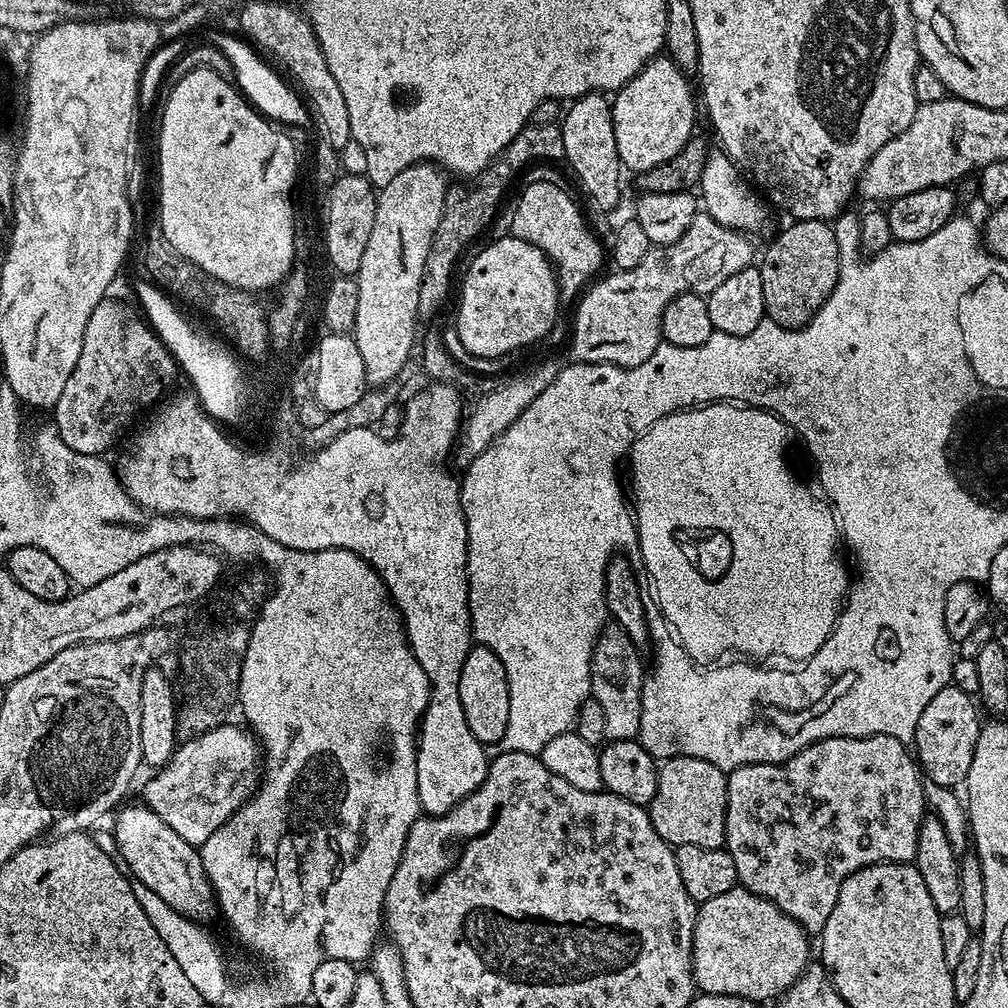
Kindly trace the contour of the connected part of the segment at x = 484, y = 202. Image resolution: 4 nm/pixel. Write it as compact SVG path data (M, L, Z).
M529 123L506 146L503 152L488 165L484 171L479 172L474 177L465 179L461 188L449 187L448 196L444 199L444 213L442 222L438 222L438 230L432 239L430 254L426 258L424 267L424 277L422 286L418 294L418 310L420 316L432 316L444 304L444 299L448 296L448 279L452 276L452 271L456 268L456 259L460 256L460 251L471 242L475 236L480 236L484 232L484 227L496 216L496 207L500 204L500 199L504 196L504 191L508 188L508 183L512 180L512 175L519 168L524 168L527 164L532 164L535 160L564 160L564 147L562 146L562 134L560 124L534 124Z

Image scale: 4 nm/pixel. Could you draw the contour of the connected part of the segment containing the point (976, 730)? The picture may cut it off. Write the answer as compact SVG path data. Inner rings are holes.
M949 686L938 690L938 694L930 698L926 710L922 710L922 718L918 718L914 756L923 775L933 779L939 786L955 789L968 779L974 746L982 727L982 719L976 713L976 708L977 701L969 693L962 688Z

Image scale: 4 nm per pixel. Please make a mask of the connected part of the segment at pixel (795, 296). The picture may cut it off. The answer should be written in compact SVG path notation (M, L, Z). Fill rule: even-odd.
M797 220L789 223L789 228L784 228L772 241L768 244L768 249L764 252L764 257L758 260L760 277L762 278L762 298L764 299L764 314L767 319L772 320L778 326L783 328L804 328L814 318L814 314L818 314L818 310L826 302L826 298L830 298L830 294L834 290L834 286L840 277L840 251L838 250L838 238L836 237L836 229L827 220Z

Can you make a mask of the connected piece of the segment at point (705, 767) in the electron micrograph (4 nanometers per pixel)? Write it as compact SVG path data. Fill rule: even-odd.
M670 756L659 765L656 777L658 790L646 807L650 822L660 837L676 848L724 848L728 773L710 762L702 762L702 758Z

